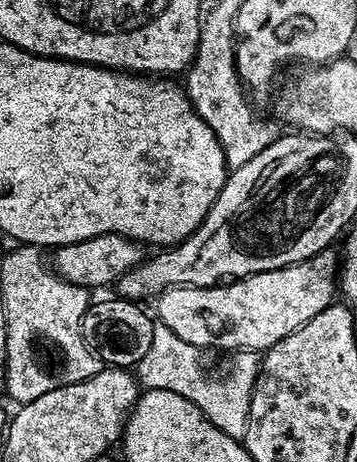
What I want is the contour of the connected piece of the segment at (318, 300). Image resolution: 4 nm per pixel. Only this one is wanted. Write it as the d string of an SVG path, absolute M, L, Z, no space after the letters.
M327 248L315 254L308 262L297 262L295 266L285 266L275 270L265 270L259 274L249 274L246 278L227 281L216 286L171 286L157 295L157 321L163 322L182 340L199 348L219 346L229 352L271 350L284 336L292 336L296 328L308 324L312 316L324 312L335 301L336 279L340 274L339 255Z

